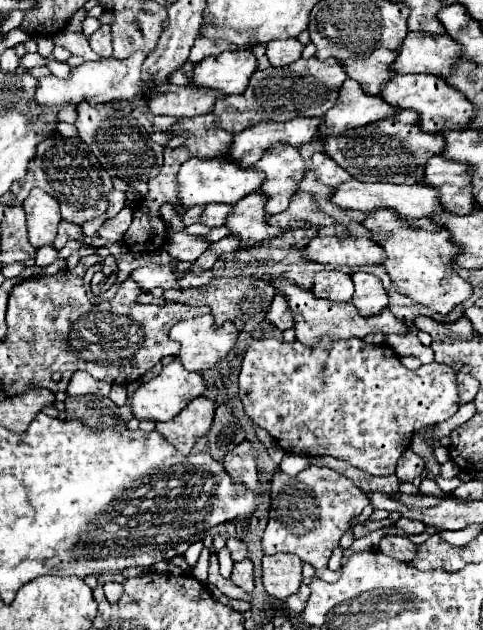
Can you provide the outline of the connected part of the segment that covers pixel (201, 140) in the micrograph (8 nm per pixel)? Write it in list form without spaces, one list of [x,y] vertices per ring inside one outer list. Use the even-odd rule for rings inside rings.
[[[206,113],[206,115],[198,115],[192,119],[183,119],[175,123],[169,131],[170,138],[179,135],[184,130],[190,131],[188,139],[186,139],[186,147],[190,149],[190,153],[200,159],[212,159],[212,157],[220,157],[226,155],[230,151],[230,143],[234,133],[224,131],[218,125],[218,117],[214,113]],[[198,133],[198,139],[196,139]],[[198,145],[198,147],[196,147]],[[198,149],[198,153],[196,153]]]

